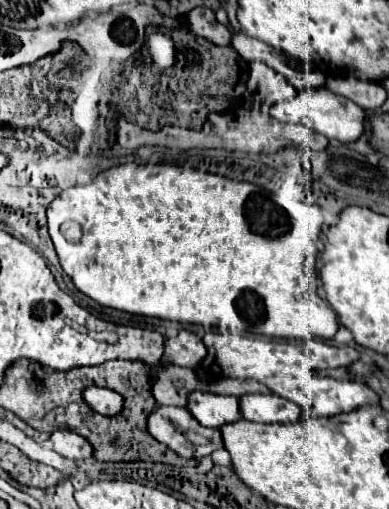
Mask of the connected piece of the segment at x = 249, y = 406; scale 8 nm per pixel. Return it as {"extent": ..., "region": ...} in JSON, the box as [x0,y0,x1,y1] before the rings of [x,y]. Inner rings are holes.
{"extent":[239,393,301,423],"region":[[[247,393],[239,399],[239,409],[243,419],[257,423],[293,423],[301,413],[295,403],[273,393]]]}

